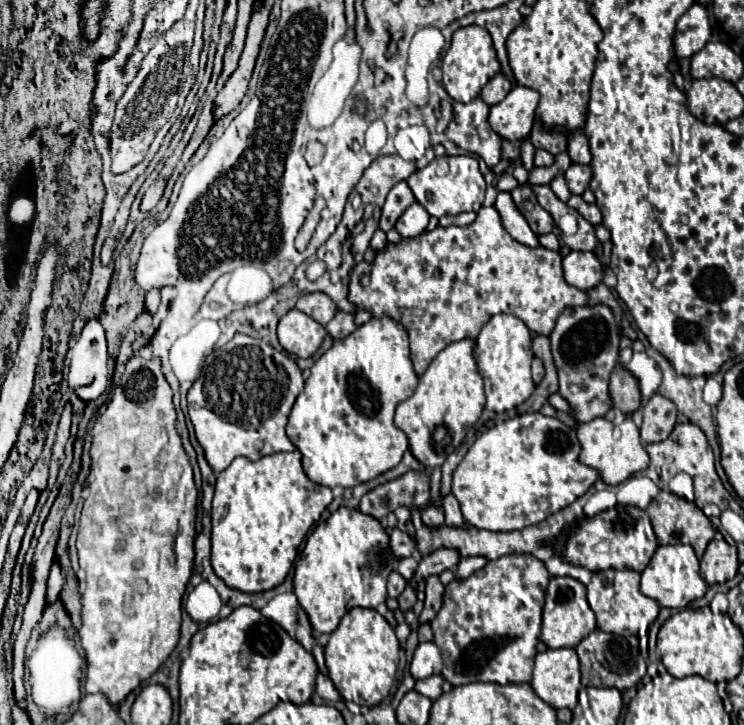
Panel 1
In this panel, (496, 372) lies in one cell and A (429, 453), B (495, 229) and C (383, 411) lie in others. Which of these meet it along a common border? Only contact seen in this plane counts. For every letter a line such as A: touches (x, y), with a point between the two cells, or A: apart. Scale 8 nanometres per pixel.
A: touches (480, 374)
B: touches (505, 313)
C: apart

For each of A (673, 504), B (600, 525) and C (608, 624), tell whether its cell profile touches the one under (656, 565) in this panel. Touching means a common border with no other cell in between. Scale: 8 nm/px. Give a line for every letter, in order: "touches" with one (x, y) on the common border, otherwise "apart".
A: touches (683, 543)
B: touches (651, 558)
C: touches (645, 594)

